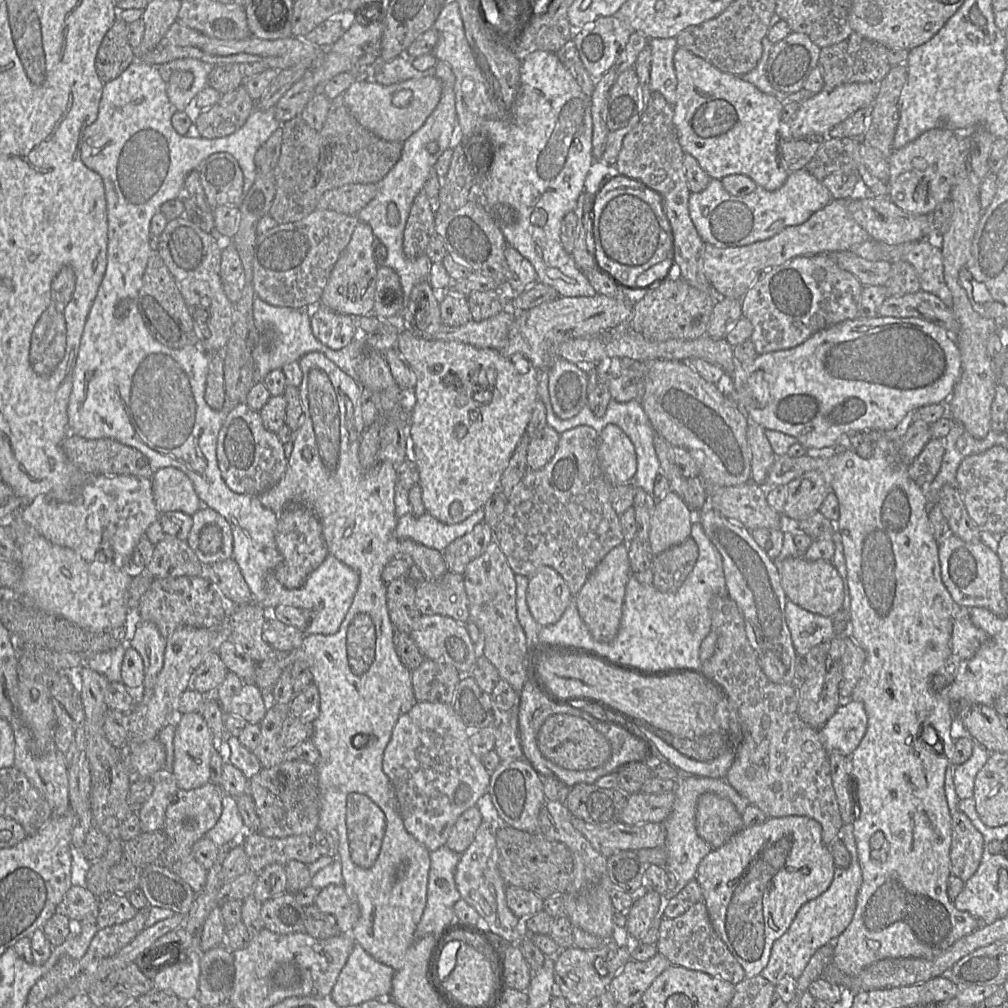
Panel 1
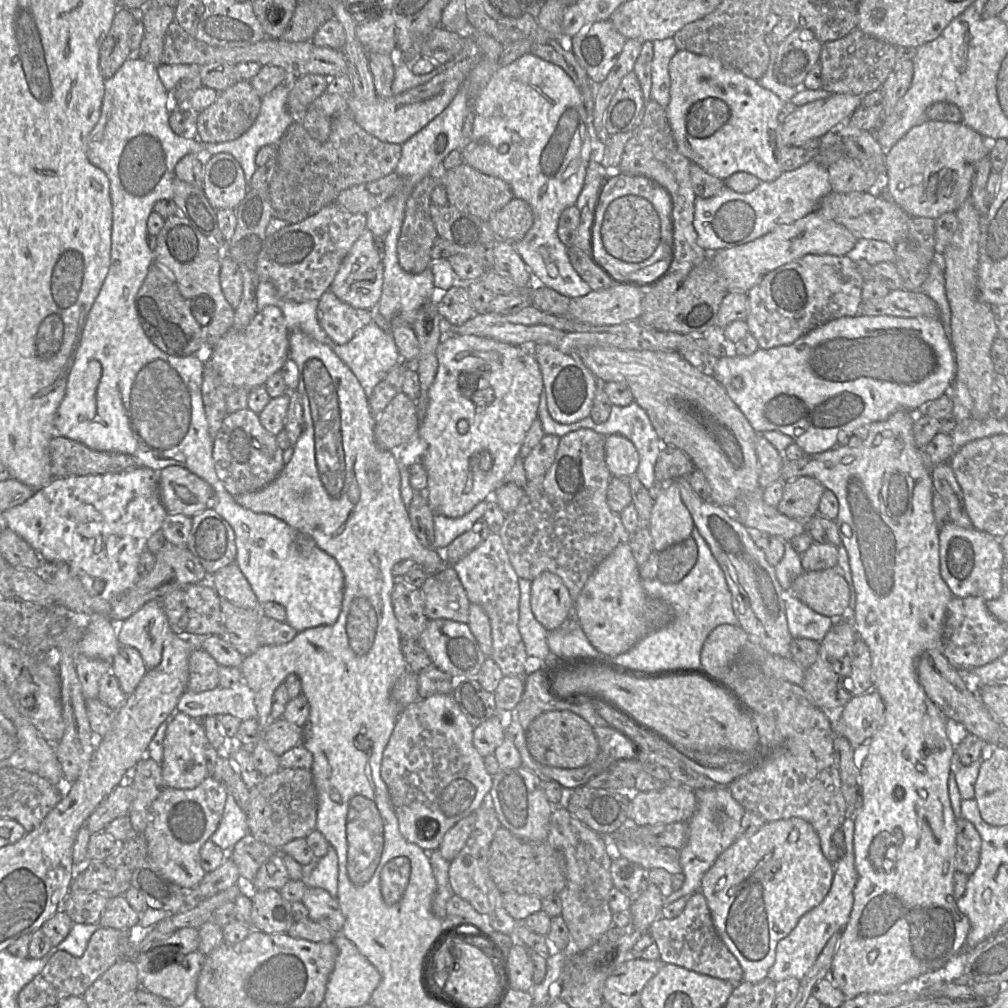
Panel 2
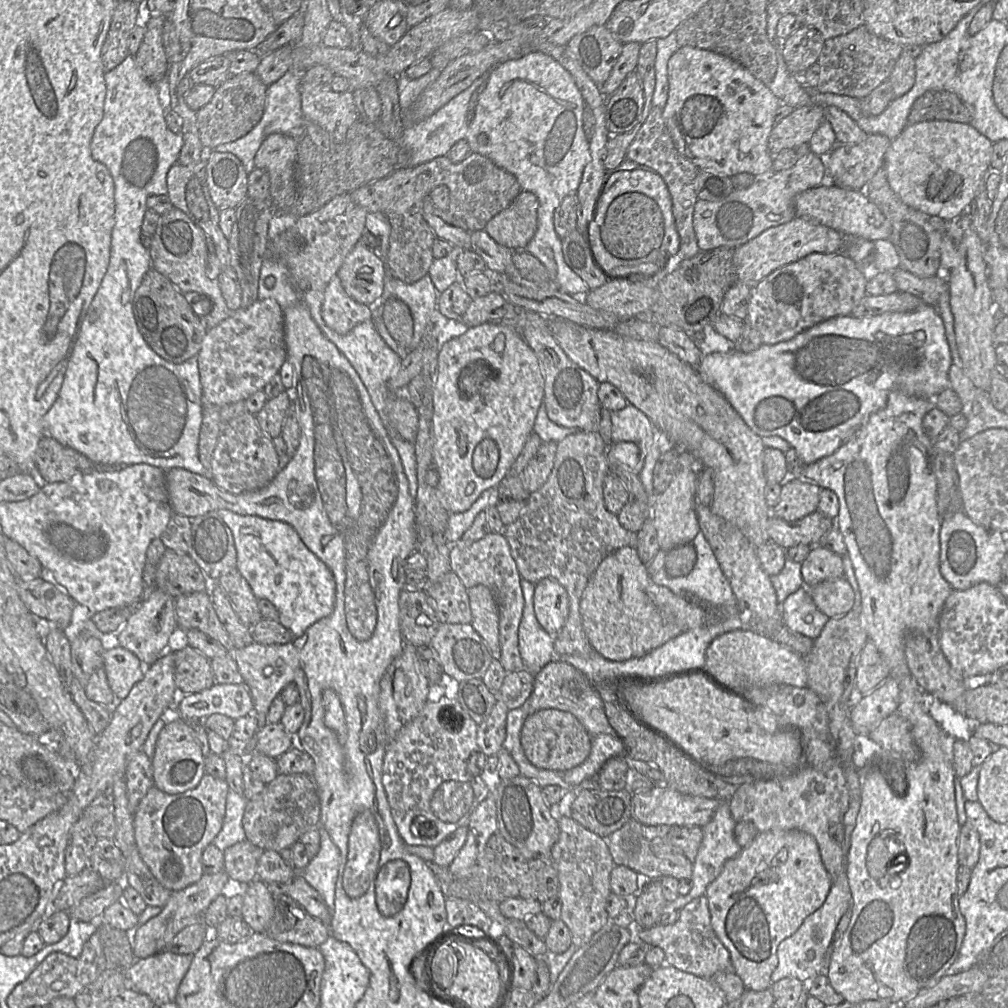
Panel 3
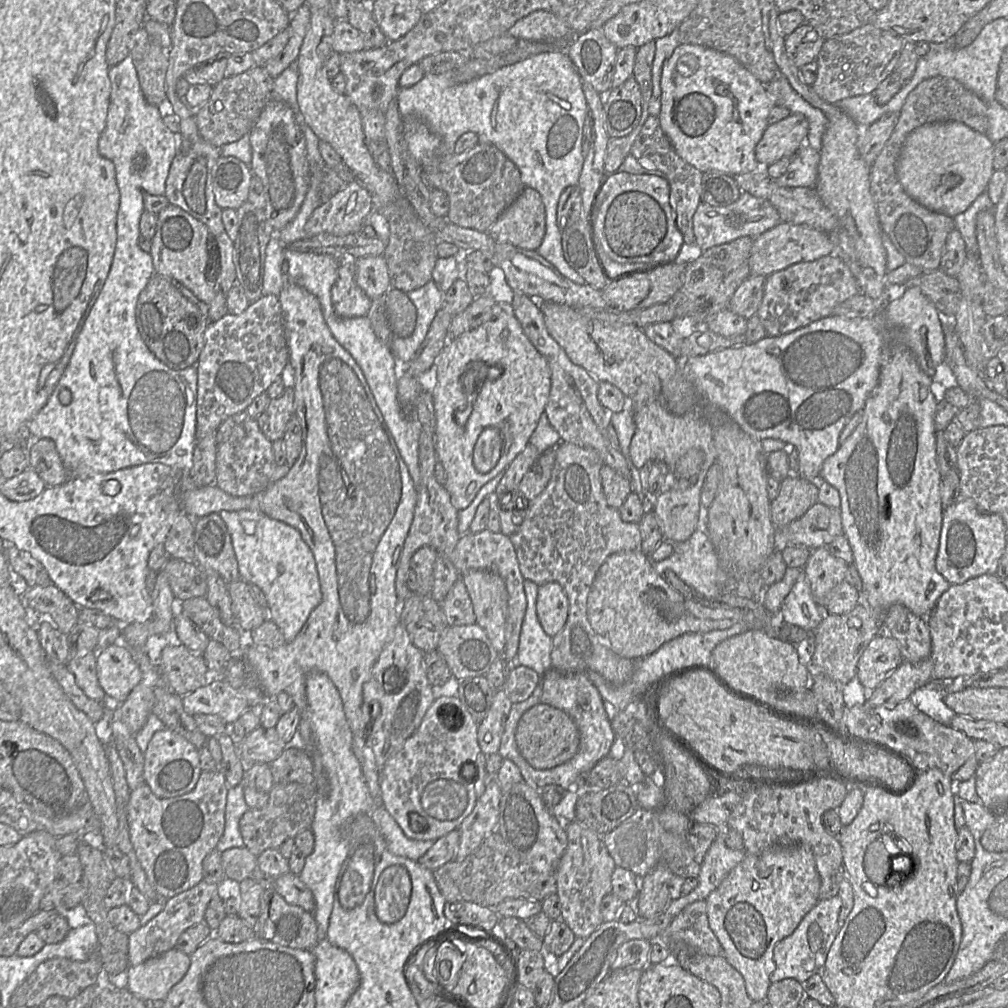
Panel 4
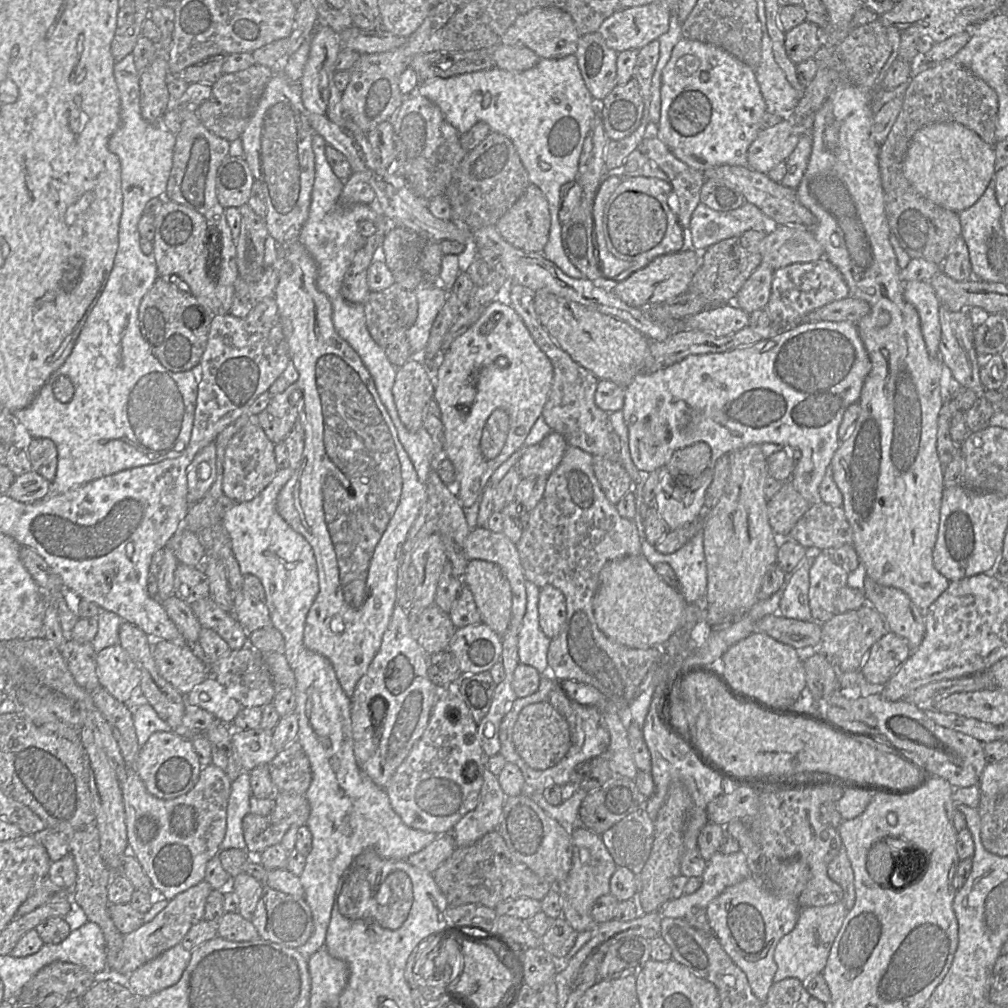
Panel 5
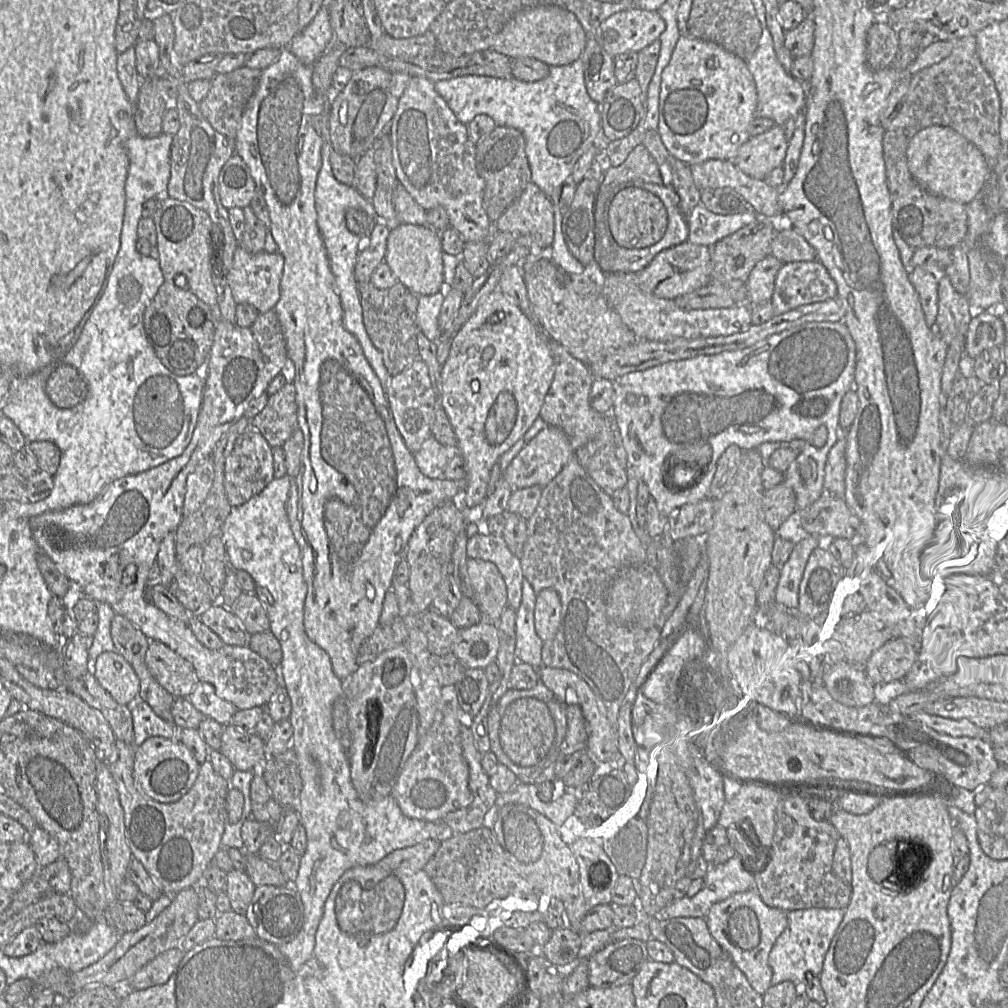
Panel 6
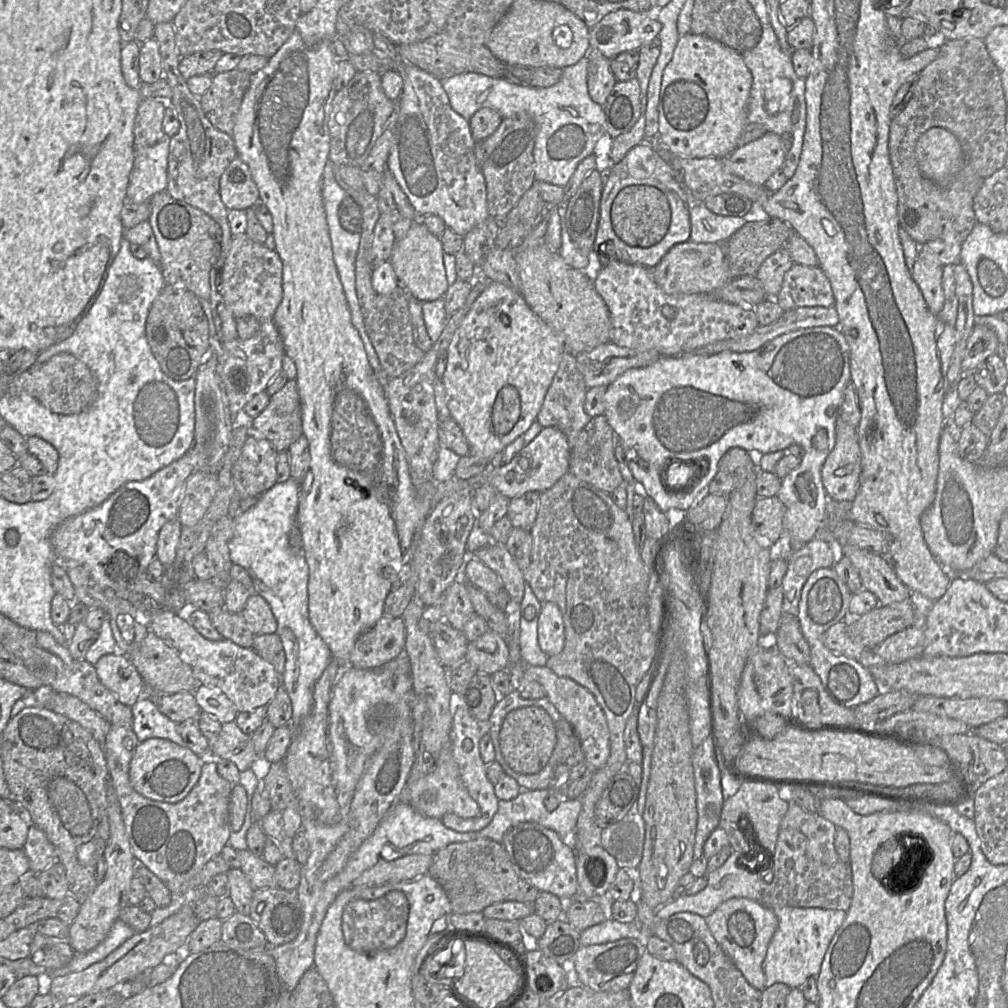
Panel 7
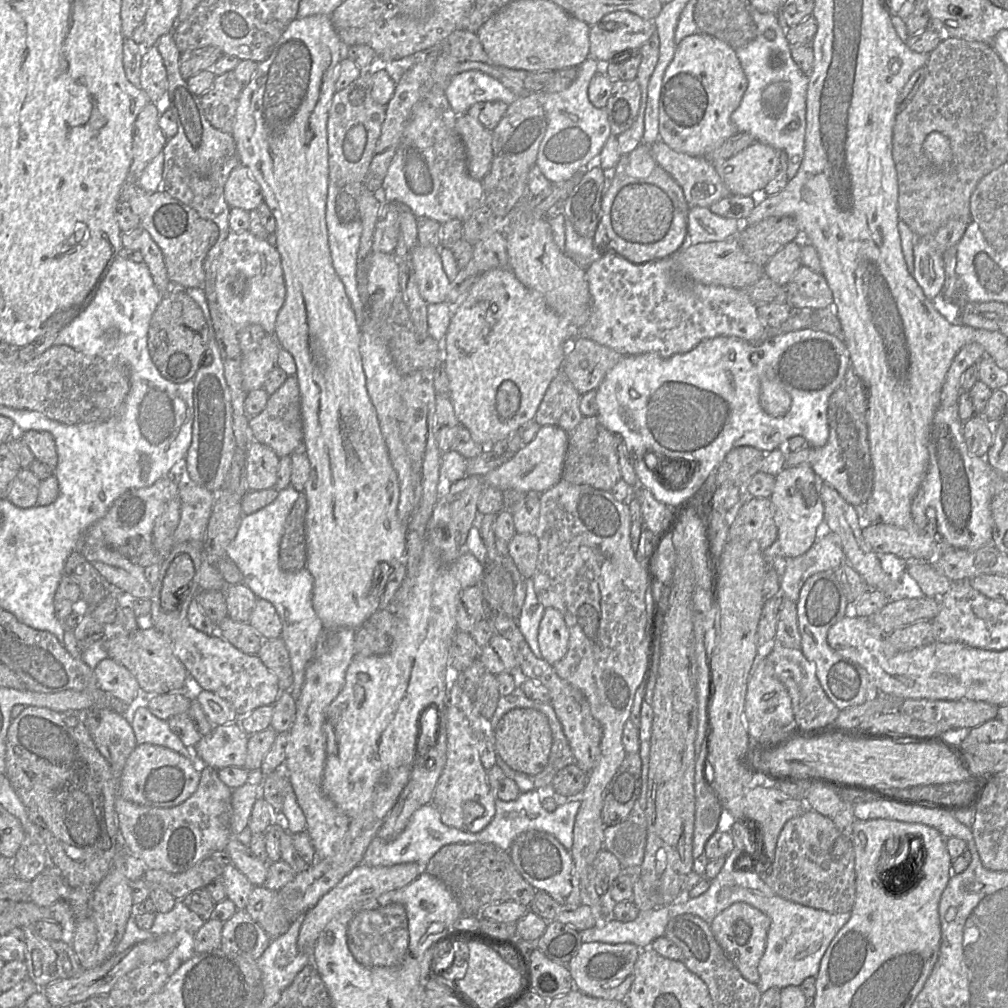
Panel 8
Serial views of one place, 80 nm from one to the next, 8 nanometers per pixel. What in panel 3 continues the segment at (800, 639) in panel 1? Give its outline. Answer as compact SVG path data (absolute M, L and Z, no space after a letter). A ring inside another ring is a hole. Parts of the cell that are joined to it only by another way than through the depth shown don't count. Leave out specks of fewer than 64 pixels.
M805 585L785 599L780 606L780 616L790 630L813 640L819 637L829 620L816 607L809 588Z

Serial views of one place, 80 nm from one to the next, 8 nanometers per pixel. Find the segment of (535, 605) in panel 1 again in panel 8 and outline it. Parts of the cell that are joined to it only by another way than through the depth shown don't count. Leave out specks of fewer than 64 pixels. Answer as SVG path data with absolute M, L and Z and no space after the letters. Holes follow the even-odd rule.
M545 608L538 629L542 659L554 665L565 656L568 641L569 630L562 614L555 608Z

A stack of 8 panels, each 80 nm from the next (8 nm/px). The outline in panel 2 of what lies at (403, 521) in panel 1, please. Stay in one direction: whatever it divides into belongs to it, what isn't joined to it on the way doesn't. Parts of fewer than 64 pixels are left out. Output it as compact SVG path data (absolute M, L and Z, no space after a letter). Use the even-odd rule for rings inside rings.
M483 500L460 518L449 518L435 513L433 548L444 551L454 539L470 530L474 523L483 517L487 505L488 501Z

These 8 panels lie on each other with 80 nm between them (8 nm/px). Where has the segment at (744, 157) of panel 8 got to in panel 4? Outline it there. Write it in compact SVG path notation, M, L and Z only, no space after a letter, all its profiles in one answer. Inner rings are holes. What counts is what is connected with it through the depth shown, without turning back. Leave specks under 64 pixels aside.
M790 114L768 125L755 147L755 157L762 167L768 167L786 156L793 156L805 144L809 122L803 114Z

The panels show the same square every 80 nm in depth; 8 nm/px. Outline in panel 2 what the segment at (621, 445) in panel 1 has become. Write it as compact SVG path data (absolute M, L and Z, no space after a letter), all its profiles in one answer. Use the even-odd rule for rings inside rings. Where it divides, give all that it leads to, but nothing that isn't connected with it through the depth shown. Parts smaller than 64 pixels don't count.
M612 434L605 437L605 460L611 476L627 479L638 469L639 453L629 439Z

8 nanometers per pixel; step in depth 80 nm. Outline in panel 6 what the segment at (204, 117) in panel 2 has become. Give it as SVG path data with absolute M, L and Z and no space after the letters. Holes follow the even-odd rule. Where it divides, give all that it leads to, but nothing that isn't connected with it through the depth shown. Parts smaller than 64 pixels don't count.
M242 66L227 73L216 73L206 97L199 103L200 111L219 133L235 139L241 125L244 110L260 82L262 70Z

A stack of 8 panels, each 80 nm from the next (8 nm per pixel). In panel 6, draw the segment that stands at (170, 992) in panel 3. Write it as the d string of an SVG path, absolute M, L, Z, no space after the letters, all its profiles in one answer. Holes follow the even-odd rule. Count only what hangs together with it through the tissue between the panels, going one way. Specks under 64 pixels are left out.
M179 947L158 955L132 977L129 987L131 990L143 990L167 983L185 953Z

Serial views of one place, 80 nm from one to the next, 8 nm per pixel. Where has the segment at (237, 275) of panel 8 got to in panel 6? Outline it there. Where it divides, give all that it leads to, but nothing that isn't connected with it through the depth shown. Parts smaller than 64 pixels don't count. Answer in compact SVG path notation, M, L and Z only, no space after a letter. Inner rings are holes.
M240 245L236 248L227 280L236 304L248 304L259 313L274 310L280 299L280 281L283 274L283 257L265 251L250 253Z

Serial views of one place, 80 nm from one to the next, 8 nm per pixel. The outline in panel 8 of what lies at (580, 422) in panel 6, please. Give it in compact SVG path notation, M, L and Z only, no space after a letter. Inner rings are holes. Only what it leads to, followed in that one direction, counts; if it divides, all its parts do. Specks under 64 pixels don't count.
M560 370L550 383L534 421L540 426L558 426L570 434L584 417L580 411L581 396Z

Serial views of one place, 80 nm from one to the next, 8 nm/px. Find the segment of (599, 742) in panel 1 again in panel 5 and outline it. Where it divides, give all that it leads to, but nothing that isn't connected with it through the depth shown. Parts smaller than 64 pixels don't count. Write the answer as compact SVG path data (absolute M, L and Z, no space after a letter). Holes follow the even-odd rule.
M548 701L529 704L521 710L513 727L512 739L518 755L534 770L556 765L571 746L567 721Z

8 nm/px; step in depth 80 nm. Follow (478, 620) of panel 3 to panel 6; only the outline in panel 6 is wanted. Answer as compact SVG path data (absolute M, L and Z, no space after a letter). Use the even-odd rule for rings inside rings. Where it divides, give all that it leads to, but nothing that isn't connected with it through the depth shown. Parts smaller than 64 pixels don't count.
M468 557L467 572L475 602L486 621L496 626L508 606L507 588L497 566L489 561Z

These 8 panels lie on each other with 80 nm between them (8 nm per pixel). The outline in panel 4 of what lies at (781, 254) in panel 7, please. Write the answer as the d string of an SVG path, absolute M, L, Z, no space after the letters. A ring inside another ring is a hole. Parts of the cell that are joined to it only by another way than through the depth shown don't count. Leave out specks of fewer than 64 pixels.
M749 275L734 292L728 308L749 319L757 313L764 294L765 276Z

